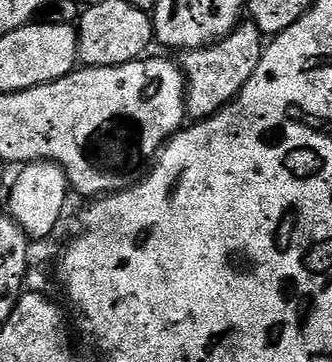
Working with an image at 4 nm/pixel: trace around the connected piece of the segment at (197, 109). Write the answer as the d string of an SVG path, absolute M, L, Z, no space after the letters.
M244 20L219 42L187 51L182 61L186 79L187 117L192 120L213 118L223 106L230 105L240 95L242 88L246 88L246 80L254 76L254 68L258 68L264 48L260 29L251 20Z

